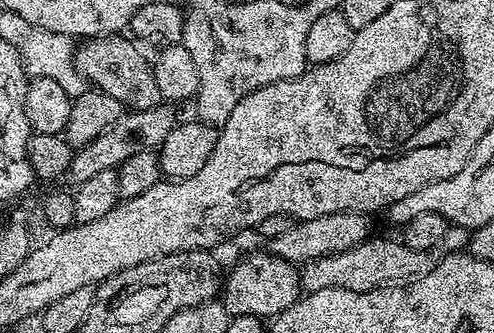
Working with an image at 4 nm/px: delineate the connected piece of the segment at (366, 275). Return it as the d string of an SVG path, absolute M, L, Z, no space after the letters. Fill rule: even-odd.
M370 237L365 242L327 257L315 257L310 263L300 268L301 291L308 293L319 289L351 289L355 293L375 291L378 287L397 285L402 281L412 281L421 275L431 273L435 265L447 254L444 246L420 251L411 249L404 241L397 243L393 239L376 239Z

